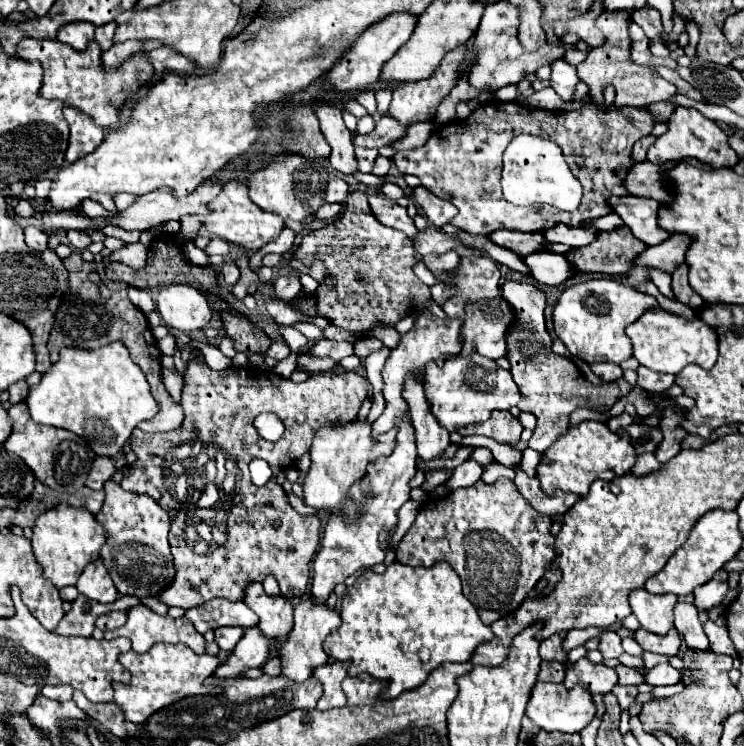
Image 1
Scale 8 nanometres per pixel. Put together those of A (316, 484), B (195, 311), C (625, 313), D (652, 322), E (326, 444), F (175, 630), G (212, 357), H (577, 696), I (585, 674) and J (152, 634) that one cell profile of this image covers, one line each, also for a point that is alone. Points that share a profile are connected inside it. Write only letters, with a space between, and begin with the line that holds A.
A E
B
C
D
F J
G
H
I

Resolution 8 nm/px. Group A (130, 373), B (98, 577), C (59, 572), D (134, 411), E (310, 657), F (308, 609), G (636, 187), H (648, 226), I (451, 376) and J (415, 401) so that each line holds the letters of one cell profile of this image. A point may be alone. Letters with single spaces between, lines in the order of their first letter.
A D
B
C
E F
G
H
I
J

